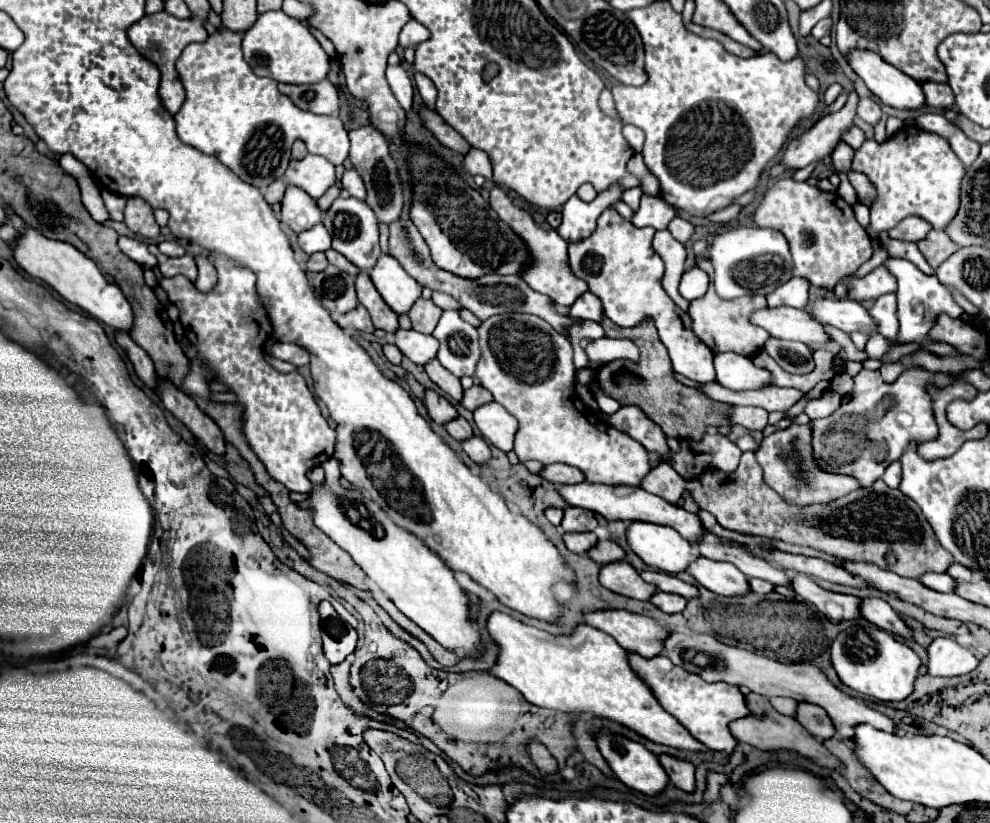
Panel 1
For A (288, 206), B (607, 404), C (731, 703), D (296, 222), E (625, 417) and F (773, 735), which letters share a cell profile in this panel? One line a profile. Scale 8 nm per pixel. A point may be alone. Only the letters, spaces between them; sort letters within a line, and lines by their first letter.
A D
B
C
E
F

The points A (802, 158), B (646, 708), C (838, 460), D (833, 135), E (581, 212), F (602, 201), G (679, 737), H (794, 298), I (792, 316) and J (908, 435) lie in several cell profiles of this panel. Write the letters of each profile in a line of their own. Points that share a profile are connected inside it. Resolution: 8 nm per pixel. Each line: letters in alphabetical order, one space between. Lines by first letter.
A D
B G
C J
E F
H
I

